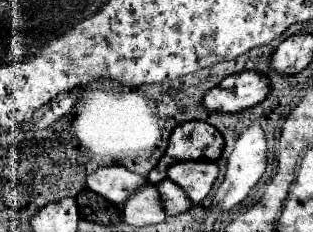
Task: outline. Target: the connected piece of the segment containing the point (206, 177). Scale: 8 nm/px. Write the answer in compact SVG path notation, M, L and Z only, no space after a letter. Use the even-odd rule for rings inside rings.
M183 161L167 169L167 179L177 183L193 203L199 203L211 191L213 181L217 179L217 163L209 161Z

